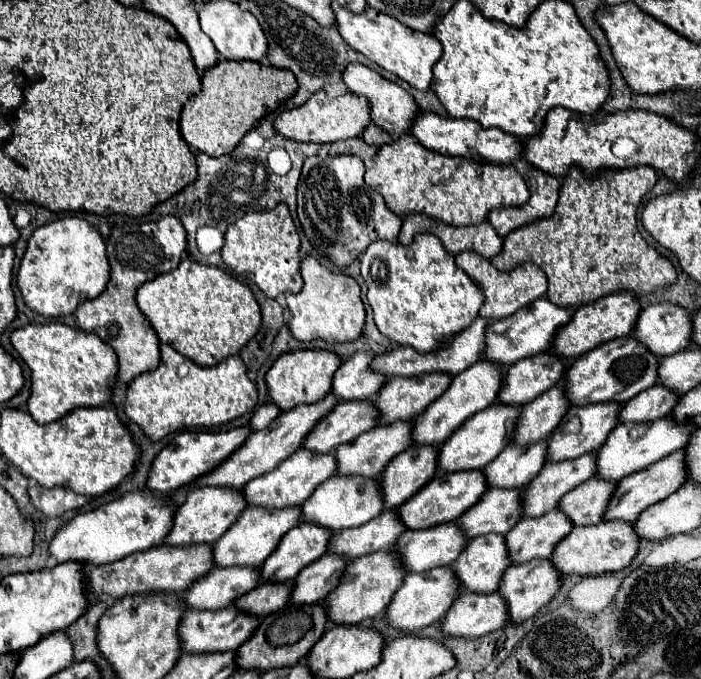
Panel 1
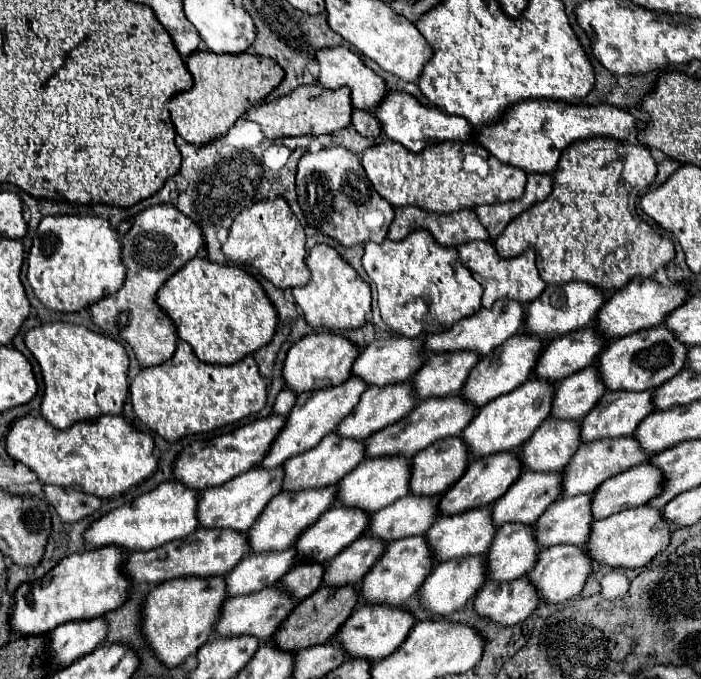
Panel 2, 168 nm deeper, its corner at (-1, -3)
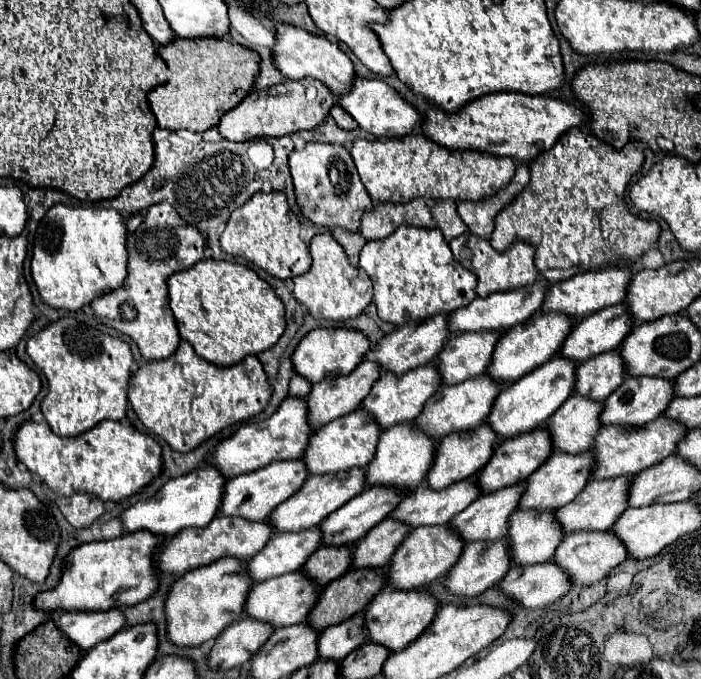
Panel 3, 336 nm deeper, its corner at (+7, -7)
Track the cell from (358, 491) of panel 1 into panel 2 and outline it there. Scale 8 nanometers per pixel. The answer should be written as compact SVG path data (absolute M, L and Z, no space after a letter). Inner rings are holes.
M402 454L394 456L384 456L384 458L366 458L356 470L352 470L346 478L338 482L338 496L336 502L342 506L354 506L362 508L370 514L382 510L390 502L406 496L410 492L410 468L412 462Z

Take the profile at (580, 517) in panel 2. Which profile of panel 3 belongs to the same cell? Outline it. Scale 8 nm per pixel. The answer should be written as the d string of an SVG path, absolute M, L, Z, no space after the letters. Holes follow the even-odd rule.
M632 476L588 482L586 488L582 490L582 494L578 494L578 498L574 498L574 502L570 502L570 504L566 504L554 512L564 534L572 534L578 530L598 530L598 532L608 530L616 522L616 518L628 508L628 486L630 486L630 482L632 482Z

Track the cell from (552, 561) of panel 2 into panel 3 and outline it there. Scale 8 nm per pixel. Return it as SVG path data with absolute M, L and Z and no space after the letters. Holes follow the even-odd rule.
M608 530L606 532L574 532L574 534L564 536L564 540L556 548L552 560L566 572L566 576L572 584L588 586L588 584L594 584L594 582L606 578L612 568L622 564L626 560L626 548Z

